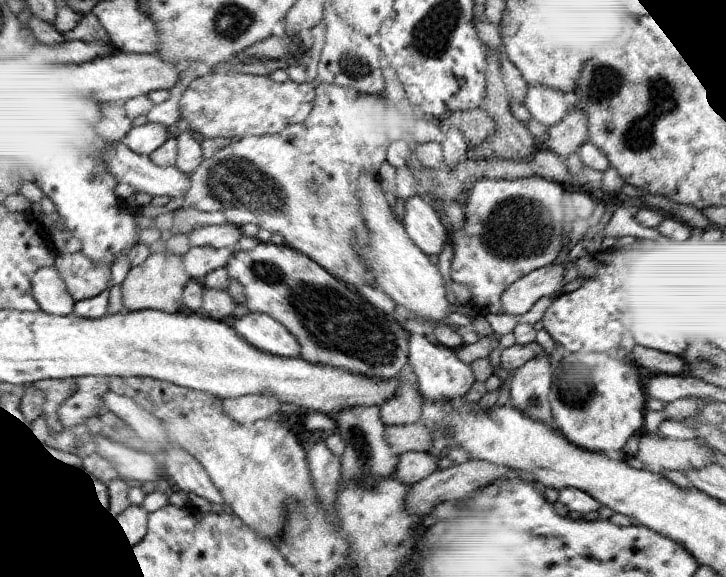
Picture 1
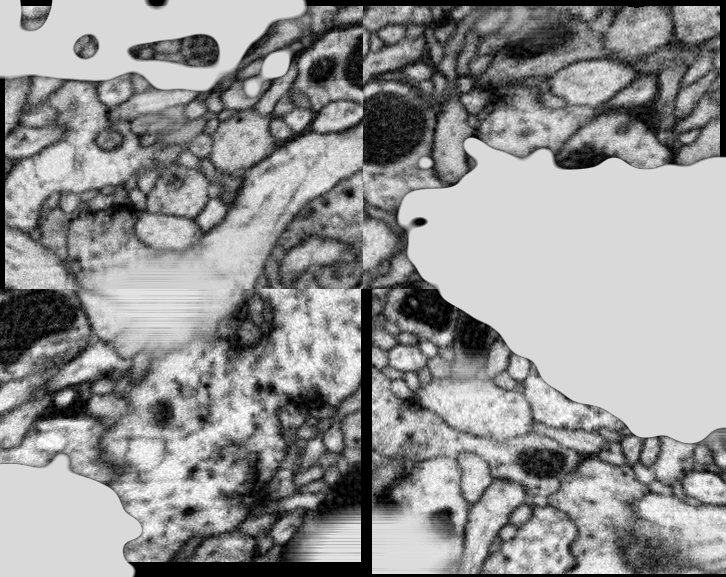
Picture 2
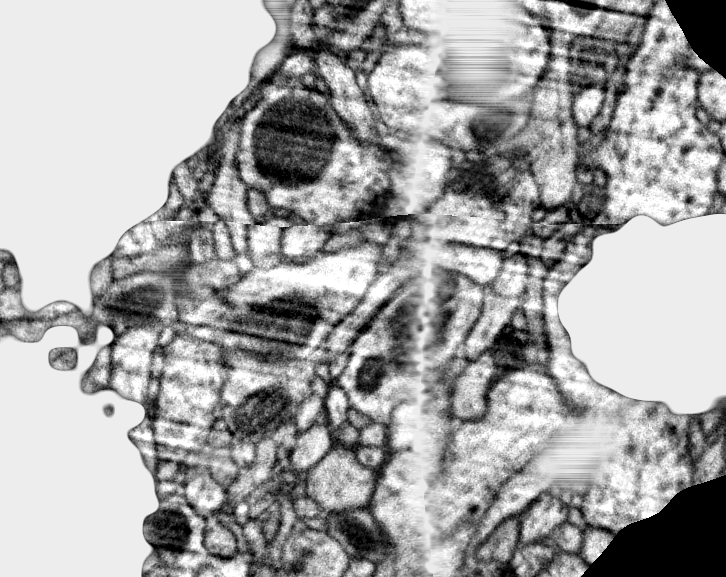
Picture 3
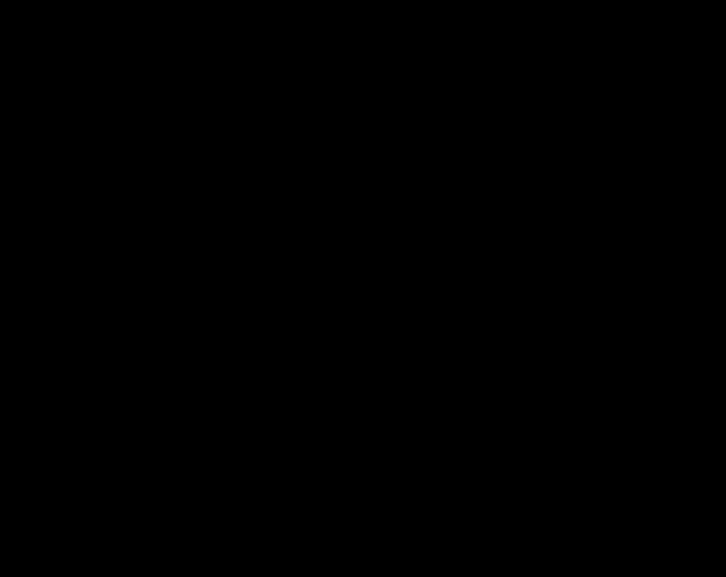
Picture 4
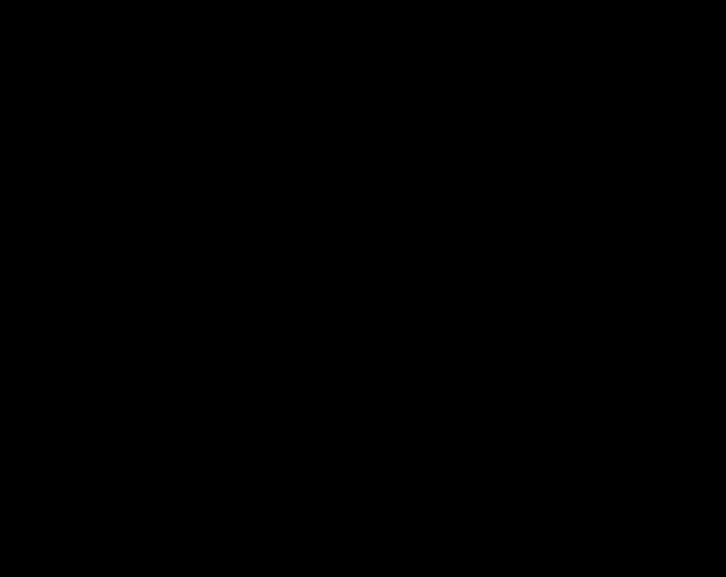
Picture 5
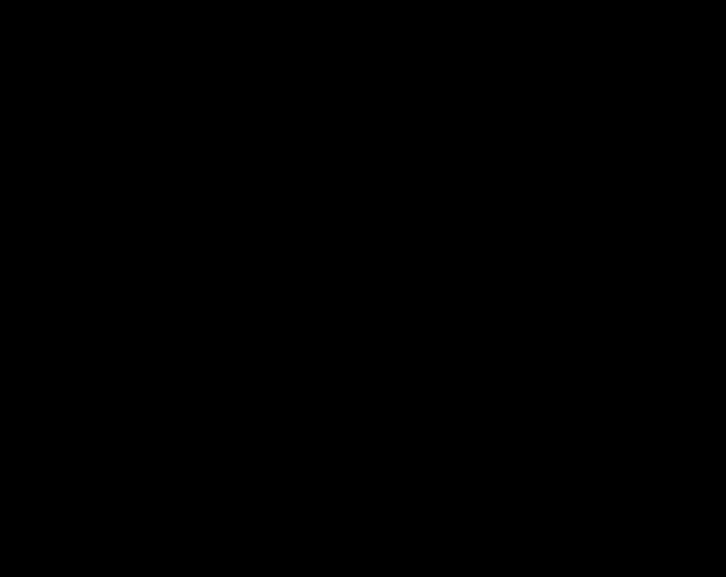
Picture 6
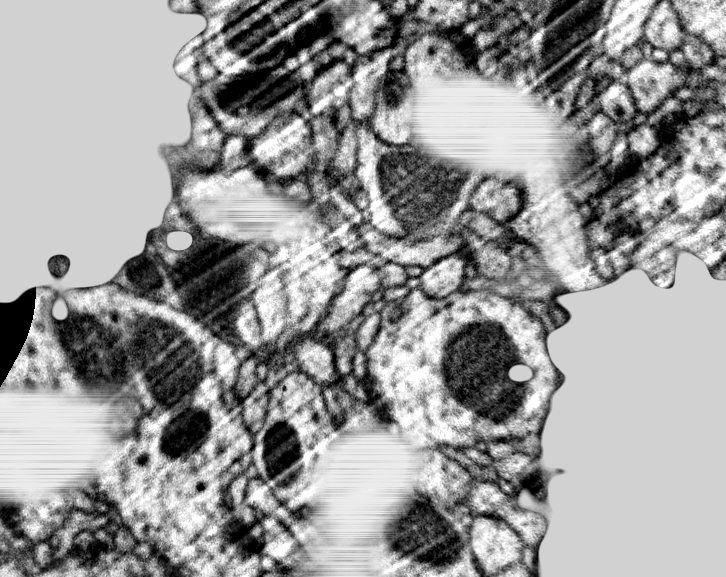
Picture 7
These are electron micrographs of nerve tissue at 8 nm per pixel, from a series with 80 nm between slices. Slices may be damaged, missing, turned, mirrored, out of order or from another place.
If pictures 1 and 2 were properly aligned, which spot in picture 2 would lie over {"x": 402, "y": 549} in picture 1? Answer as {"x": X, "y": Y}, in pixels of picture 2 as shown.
{"x": 241, "y": 383}

